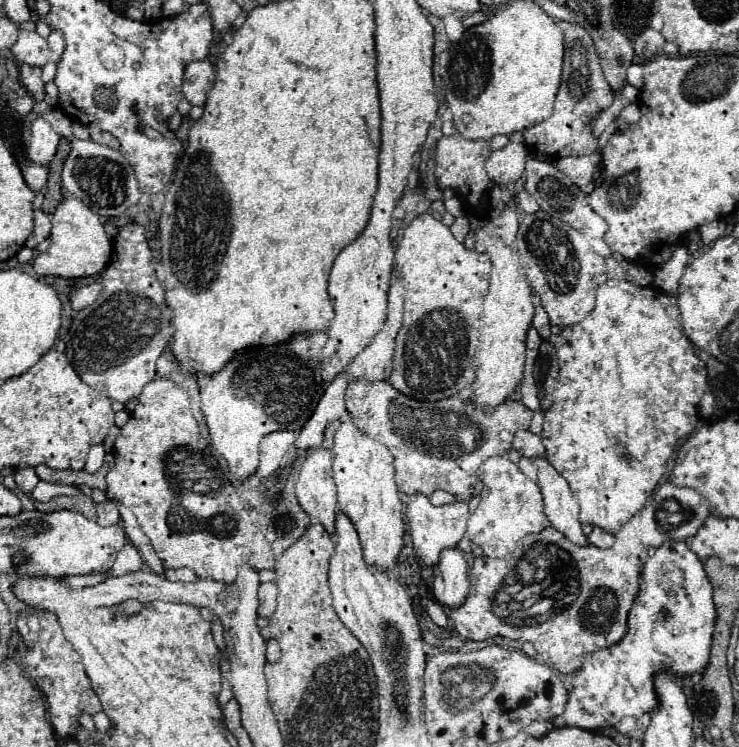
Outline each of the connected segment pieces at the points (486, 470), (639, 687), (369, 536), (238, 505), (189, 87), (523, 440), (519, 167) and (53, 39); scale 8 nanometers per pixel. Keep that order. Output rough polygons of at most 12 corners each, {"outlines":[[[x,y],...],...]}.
{"outlines":[[[517,463],[479,467],[489,493],[467,537],[485,557],[511,555],[551,525],[543,495]],[[685,543],[649,551],[629,635],[585,657],[555,727],[655,707],[701,671],[713,585]],[[343,421],[333,443],[339,511],[369,563],[403,545],[393,455]],[[149,381],[107,493],[165,569],[275,567],[189,395]],[[191,61],[184,70],[183,96],[203,105],[211,81],[209,61]],[[519,431],[513,449],[525,459],[543,459],[545,447],[539,435]],[[519,141],[495,149],[487,159],[493,181],[511,185],[527,165]],[[49,33],[51,61],[59,61],[65,51],[65,35]]]}

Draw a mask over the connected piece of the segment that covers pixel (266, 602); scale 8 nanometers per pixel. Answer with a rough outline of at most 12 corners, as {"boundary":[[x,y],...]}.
{"boundary":[[263,583],[259,587],[261,617],[269,617],[275,611],[277,585]]}

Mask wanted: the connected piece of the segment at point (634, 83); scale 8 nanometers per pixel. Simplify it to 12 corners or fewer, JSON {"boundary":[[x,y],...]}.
{"boundary":[[633,63],[627,71],[631,87],[645,87],[643,65]]}

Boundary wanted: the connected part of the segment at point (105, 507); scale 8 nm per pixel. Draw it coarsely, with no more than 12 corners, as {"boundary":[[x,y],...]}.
{"boundary":[[111,499],[97,505],[97,523],[109,527],[121,515]]}

